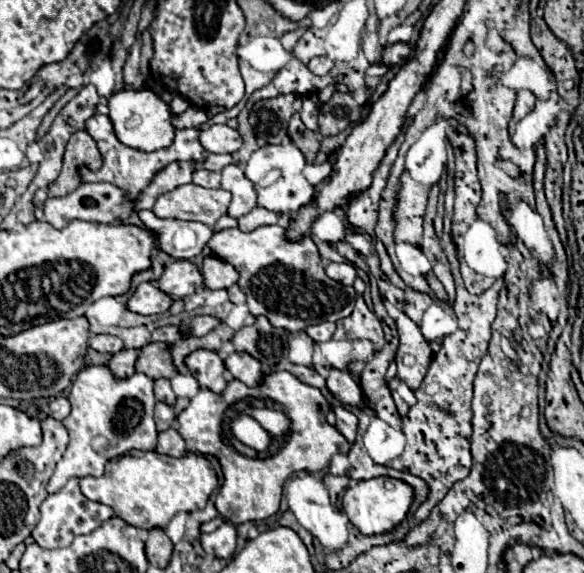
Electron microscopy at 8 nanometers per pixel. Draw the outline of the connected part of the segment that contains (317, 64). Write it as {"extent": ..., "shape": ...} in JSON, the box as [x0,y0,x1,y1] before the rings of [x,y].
{"extent":[308,56,332,76],"shape":[[[322,56],[322,58],[312,58],[312,60],[308,62],[308,68],[310,68],[314,74],[324,76],[324,74],[330,72],[330,68],[332,68],[332,60],[326,58],[326,56]]]}

